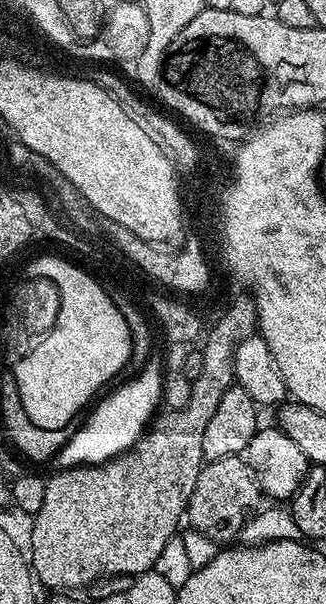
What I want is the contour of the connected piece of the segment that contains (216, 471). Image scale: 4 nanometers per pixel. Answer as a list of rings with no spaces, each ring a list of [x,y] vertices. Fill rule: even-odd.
[[[234,454],[233,456],[225,456],[225,460],[213,460],[212,462],[207,462],[204,465],[203,471],[197,476],[197,485],[193,487],[193,496],[189,496],[189,504],[187,505],[187,513],[185,515],[185,522],[190,529],[196,530],[199,533],[203,533],[209,538],[209,540],[218,544],[231,544],[240,537],[243,526],[246,524],[247,520],[251,518],[253,511],[260,505],[259,498],[261,499],[261,491],[259,489],[259,482],[255,478],[255,474],[249,468],[246,457]]]

